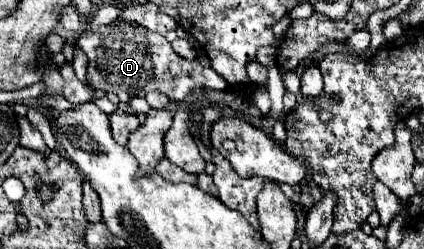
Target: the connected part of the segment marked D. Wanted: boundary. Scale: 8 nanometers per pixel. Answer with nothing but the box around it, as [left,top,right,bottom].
[78,22,228,102]

